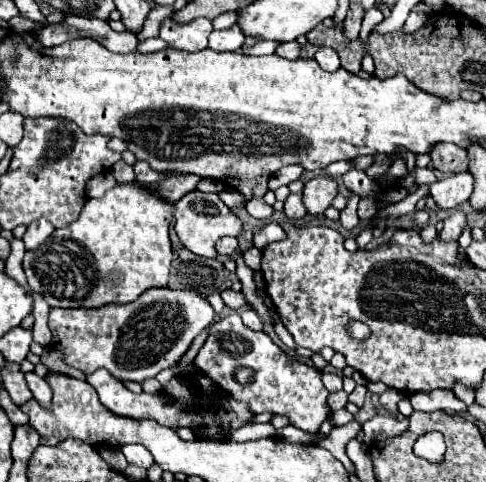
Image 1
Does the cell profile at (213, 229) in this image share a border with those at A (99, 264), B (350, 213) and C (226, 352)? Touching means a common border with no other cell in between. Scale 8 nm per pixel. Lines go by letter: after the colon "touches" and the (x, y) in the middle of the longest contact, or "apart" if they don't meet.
A: touches (173, 213)
B: apart
C: apart

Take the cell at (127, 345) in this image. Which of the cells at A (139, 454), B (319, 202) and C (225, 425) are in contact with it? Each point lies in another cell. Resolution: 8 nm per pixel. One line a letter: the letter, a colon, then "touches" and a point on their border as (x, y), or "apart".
A: apart
B: apart
C: touches (108, 371)

